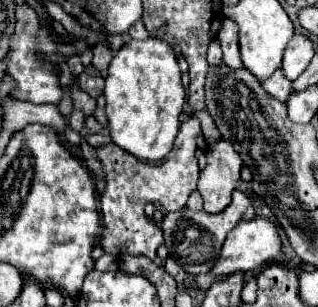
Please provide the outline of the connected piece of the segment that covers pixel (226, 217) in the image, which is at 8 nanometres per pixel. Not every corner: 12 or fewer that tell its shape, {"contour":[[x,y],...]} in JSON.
{"contour":[[241,190],[217,214],[181,208],[161,228],[169,256],[197,276],[255,210]]}

